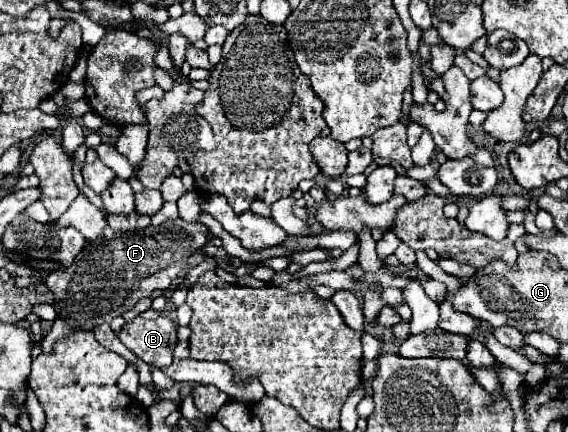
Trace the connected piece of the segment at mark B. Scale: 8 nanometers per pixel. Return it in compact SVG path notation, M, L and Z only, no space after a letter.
M136 317L124 325L118 333L120 341L134 351L142 361L154 367L172 363L172 351L176 347L176 325L166 317L142 319Z

